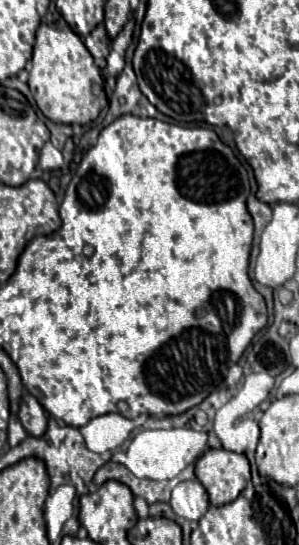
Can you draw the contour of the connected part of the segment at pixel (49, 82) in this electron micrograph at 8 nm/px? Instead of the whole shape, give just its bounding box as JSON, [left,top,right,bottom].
[28,22,108,124]

